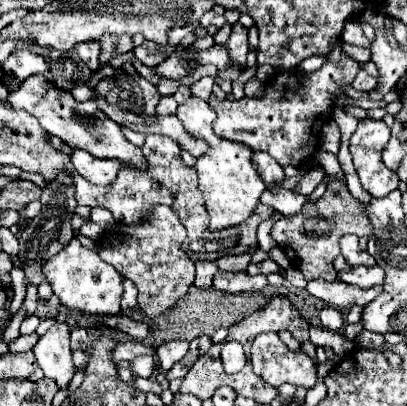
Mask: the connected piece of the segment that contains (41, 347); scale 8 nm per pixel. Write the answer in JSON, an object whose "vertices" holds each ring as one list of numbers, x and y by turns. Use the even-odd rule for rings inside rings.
{"vertices":[[56,320,56,324,34,346,34,354,40,368,44,370,44,376,52,378,58,384,58,388,66,388,76,372,70,352,68,322]]}

